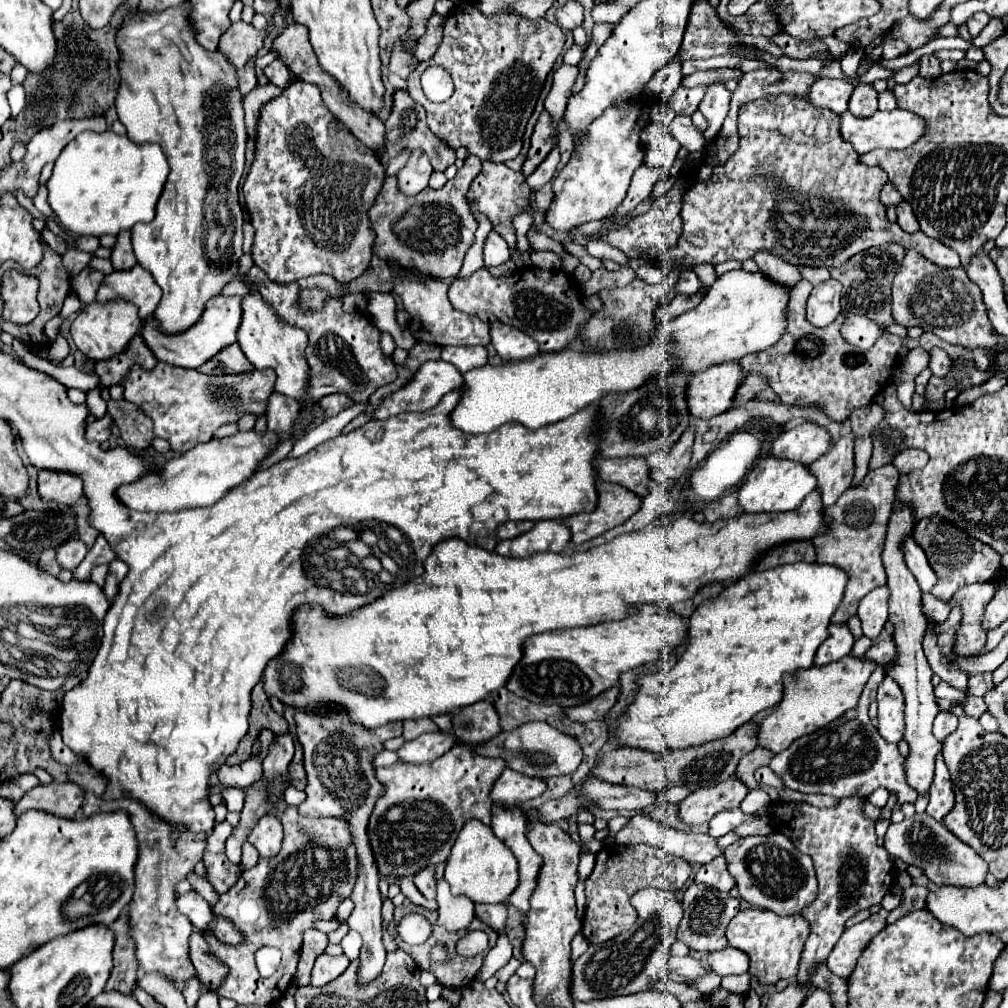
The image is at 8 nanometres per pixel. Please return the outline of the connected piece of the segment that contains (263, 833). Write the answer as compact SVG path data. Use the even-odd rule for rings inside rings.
M266 814L252 828L248 842L260 852L260 858L274 858L282 846L282 824L276 816Z

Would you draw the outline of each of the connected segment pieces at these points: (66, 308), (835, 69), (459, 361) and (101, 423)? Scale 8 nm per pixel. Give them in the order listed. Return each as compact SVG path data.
M70 294L70 296L66 298L66 302L62 304L62 310L60 310L58 316L60 316L60 318L68 318L70 314L78 312L80 308L82 308L82 302L78 300L78 296L72 296L72 294Z
M834 60L834 62L830 62L828 66L822 66L820 74L818 74L818 76L814 76L814 78L818 80L818 78L822 78L822 76L832 76L832 78L844 78L844 72L842 72L842 66L840 66L840 60Z
M442 346L442 360L452 362L464 374L486 364L488 352L484 346Z
M104 416L104 418L100 418L100 420L94 420L92 424L88 424L86 426L86 434L84 434L84 438L88 440L88 442L106 442L108 440L108 436L110 436L110 416Z

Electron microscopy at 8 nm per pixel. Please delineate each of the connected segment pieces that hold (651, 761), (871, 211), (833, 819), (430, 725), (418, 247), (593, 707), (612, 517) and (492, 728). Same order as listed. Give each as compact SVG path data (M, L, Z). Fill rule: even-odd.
M748 722L748 724L742 724L738 730L734 730L726 738L720 738L702 746L694 746L690 750L668 750L666 754L654 754L654 752L634 750L634 748L612 750L604 754L598 768L594 768L594 776L604 782L630 784L630 786L638 786L652 792L668 790L680 784L688 786L690 790L698 790L698 788L716 786L728 780L734 774L740 758L748 754L750 750L754 750L756 746L758 746L758 724Z
M778 94L744 104L738 116L738 134L740 148L728 158L728 162L716 166L706 182L696 182L686 192L682 202L684 230L678 244L660 256L664 266L676 262L688 268L704 262L744 262L746 258L752 258L756 250L768 248L794 266L838 268L854 254L886 242L898 242L906 250L918 250L928 262L942 268L960 266L958 254L942 242L928 238L922 232L906 234L896 222L888 220L886 208L878 198L882 184L888 180L886 172L880 166L862 166L858 162L860 154L840 136L840 116L832 110L810 106L808 94L806 98Z
M842 798L834 808L816 808L806 802L774 802L770 804L770 818L778 832L784 832L798 850L812 856L818 874L818 898L802 910L810 922L810 936L806 940L796 982L808 992L812 990L810 976L830 956L830 950L844 932L844 924L858 910L880 904L894 884L894 860L884 846L876 842L874 820L866 818L862 808L866 798Z
M418 718L418 720L406 720L404 722L404 740L414 740L424 732L436 732L438 726L432 722L432 718Z
M468 156L458 174L448 180L440 190L424 188L416 196L402 194L398 190L396 176L388 176L382 192L370 208L372 228L376 232L374 254L386 262L394 260L402 268L416 268L438 278L456 278L464 254L474 242L474 232L478 228L478 220L472 216L464 194L470 182L478 176L480 164L480 158ZM394 226L398 226L398 234L394 232Z
M610 688L604 694L600 694L598 698L592 698L590 702L582 704L582 706L574 706L574 708L566 708L568 718L576 720L576 722L590 722L590 720L604 720L608 710L616 704L616 698L620 694L620 688Z
M598 482L598 492L600 492L600 498L598 498L598 508L594 512L582 512L582 514L564 518L564 522L572 530L574 544L582 544L626 522L642 506L642 498L638 498L636 494L630 494L630 490L618 484Z
M490 700L470 704L460 712L450 714L450 718L454 732L462 742L490 740L492 736L498 736L498 732L502 730L498 726L498 712L494 710L494 706L490 706ZM462 724L472 724L472 726L462 728Z

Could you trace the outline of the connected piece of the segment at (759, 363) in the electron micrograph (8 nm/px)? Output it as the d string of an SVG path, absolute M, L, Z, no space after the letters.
M800 280L794 286L788 304L788 326L784 336L774 346L758 354L748 354L746 358L740 358L742 370L746 374L762 374L784 404L820 404L824 412L834 420L846 420L852 414L852 410L872 404L874 396L886 386L884 382L888 380L892 364L898 360L898 352L902 346L908 348L922 346L928 352L934 346L938 346L947 352L953 362L972 360L979 370L986 370L989 367L990 359L985 349L972 351L955 346L940 340L936 334L930 332L922 334L916 340L904 340L894 334L884 334L876 340L872 348L860 350L848 344L840 334L840 328L846 320L844 314L840 314L826 328L816 328L810 326L810 322L806 322L806 300L810 296L810 290L812 284L808 280Z

